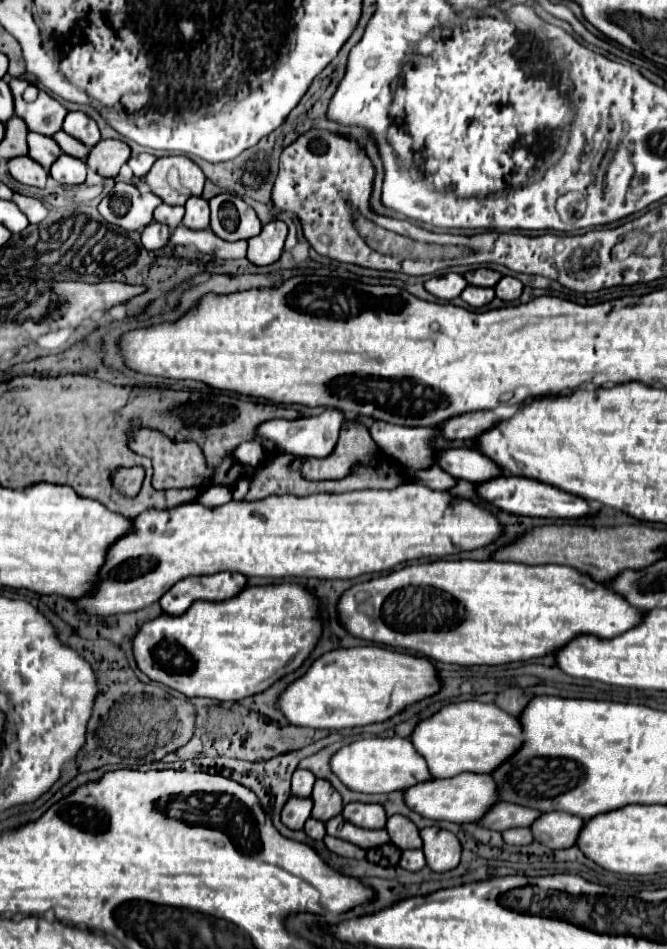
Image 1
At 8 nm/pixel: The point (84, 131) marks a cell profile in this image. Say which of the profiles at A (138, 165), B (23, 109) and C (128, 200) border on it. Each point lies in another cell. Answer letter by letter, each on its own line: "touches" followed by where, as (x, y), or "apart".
A: apart
B: touches (63, 120)
C: apart

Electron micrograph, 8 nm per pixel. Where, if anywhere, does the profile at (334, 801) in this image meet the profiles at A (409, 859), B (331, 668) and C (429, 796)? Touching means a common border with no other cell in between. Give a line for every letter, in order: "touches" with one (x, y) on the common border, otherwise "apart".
A: apart
B: apart
C: apart

